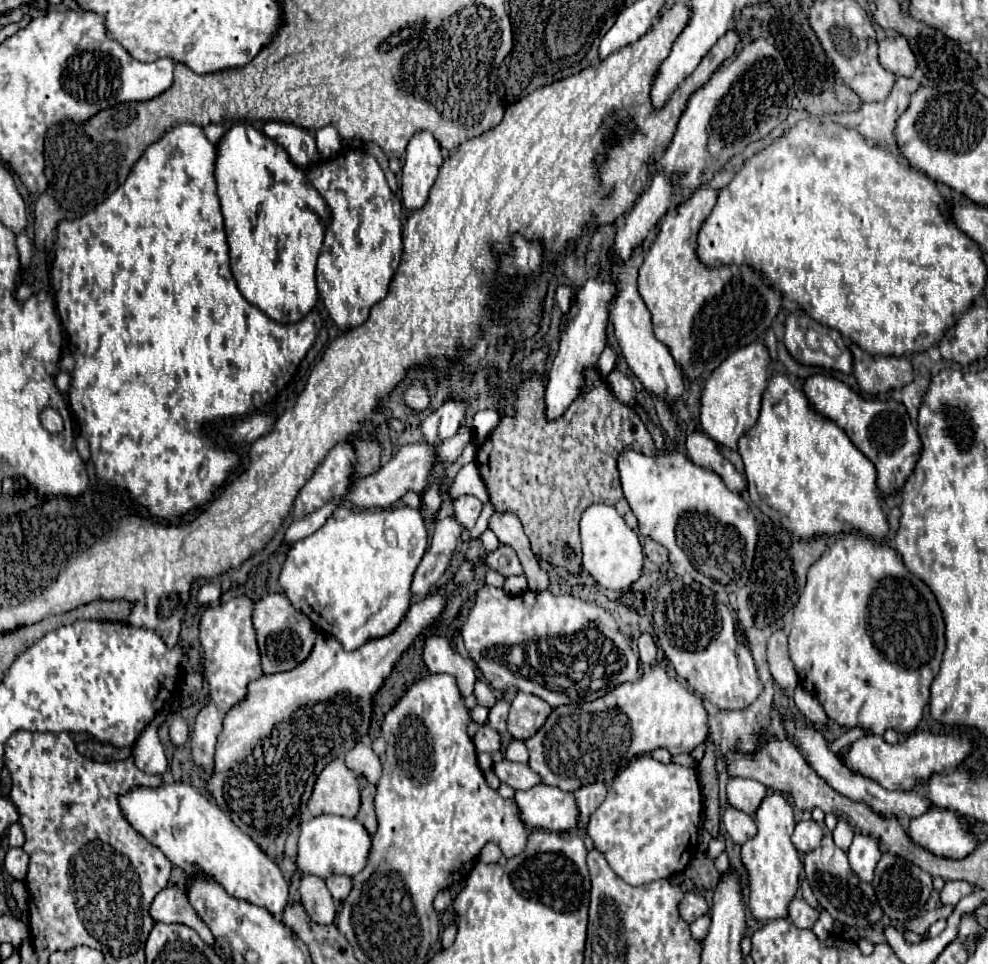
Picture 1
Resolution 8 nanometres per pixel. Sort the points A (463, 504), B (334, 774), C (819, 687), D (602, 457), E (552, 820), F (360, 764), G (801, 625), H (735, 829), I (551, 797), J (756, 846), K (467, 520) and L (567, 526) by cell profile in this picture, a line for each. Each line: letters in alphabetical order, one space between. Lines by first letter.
A K
B
C G
D L
E I
F
H
J

